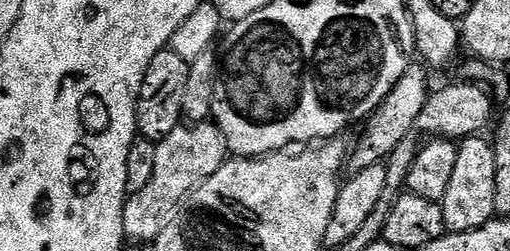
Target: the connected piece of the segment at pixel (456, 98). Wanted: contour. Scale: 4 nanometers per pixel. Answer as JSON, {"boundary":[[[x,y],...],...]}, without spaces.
{"boundary":[[[459,80],[456,86],[432,89],[427,95],[425,108],[421,108],[421,116],[417,116],[414,132],[405,136],[405,140],[401,140],[401,144],[397,144],[397,148],[393,148],[393,152],[385,160],[388,191],[399,192],[406,187],[407,177],[419,154],[421,139],[418,134],[428,134],[426,137],[431,140],[462,140],[482,135],[483,129],[492,125],[491,102],[493,103],[492,95],[482,85],[466,80]]]}

